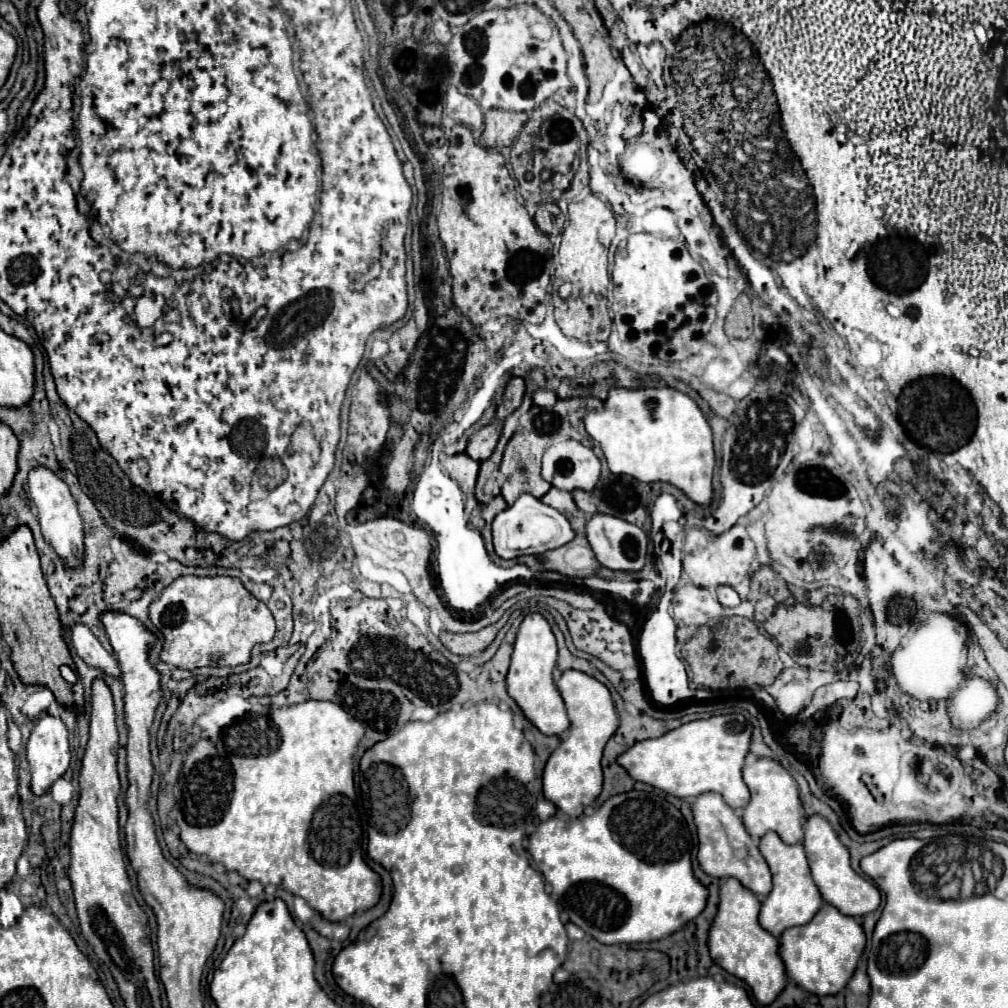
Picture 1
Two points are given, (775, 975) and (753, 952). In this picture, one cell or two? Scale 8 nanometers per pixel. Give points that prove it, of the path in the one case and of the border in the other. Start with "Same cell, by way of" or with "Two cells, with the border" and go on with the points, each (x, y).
Same cell, by way of (768, 961)

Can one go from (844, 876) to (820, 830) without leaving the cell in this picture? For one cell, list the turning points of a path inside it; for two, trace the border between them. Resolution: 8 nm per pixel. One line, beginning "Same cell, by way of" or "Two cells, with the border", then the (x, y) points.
Same cell, by way of (830, 873), (826, 857)

